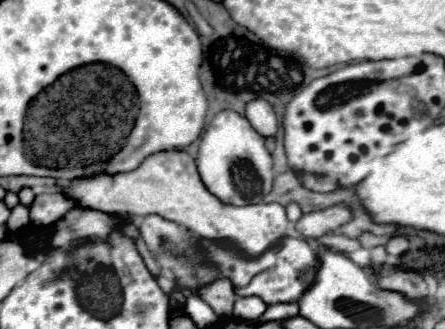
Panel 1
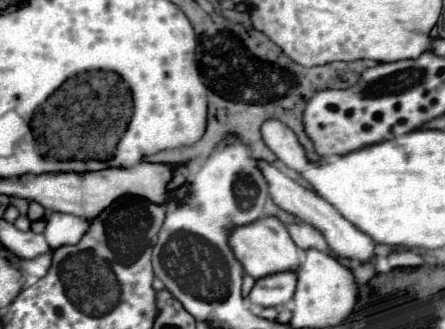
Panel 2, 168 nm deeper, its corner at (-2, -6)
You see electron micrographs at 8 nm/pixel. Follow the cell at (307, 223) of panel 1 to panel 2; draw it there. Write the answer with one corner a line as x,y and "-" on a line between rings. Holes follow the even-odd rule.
293,222
293,224
287,224
287,230
291,230
291,238
299,248
303,248
303,250
317,248
321,252
329,252
329,246
323,240
321,232
317,232
313,226
309,226
305,222

